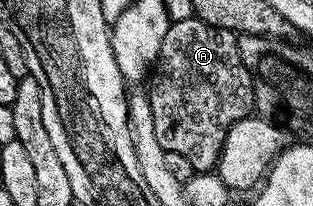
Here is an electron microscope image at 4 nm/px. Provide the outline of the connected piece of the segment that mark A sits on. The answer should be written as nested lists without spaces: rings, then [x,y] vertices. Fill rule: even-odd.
[[[195,18],[169,23],[146,91],[150,98],[150,110],[154,110],[154,134],[158,142],[165,152],[182,154],[182,158],[189,160],[196,172],[207,172],[217,167],[230,126],[253,115],[256,106],[252,75],[242,62],[242,54],[238,54],[237,33],[210,26]]]

